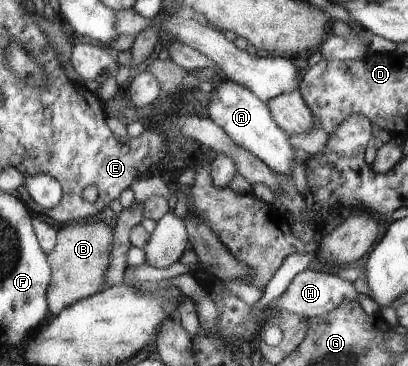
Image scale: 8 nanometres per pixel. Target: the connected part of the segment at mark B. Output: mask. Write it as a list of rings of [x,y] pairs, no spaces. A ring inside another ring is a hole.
[[[78,222],[58,228],[55,250],[48,254],[52,270],[48,305],[52,315],[63,312],[64,308],[96,295],[107,287],[110,250],[114,241],[114,228],[104,222]]]

